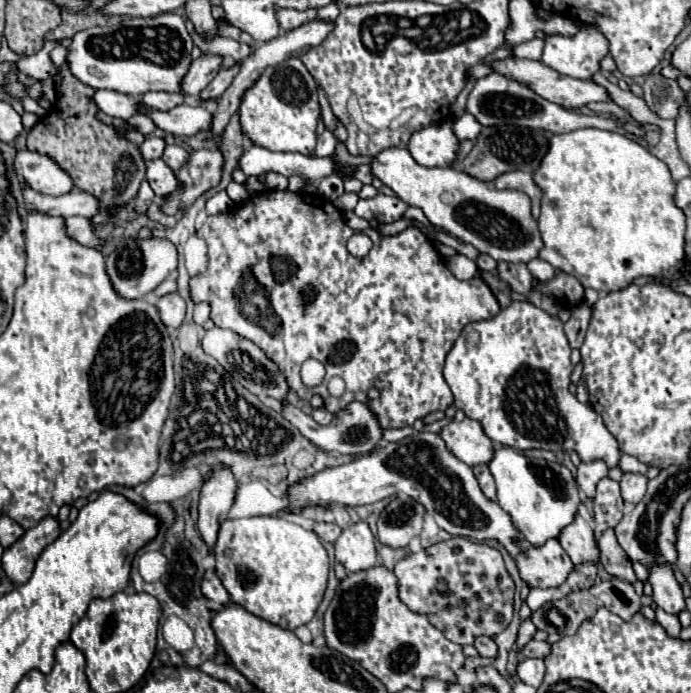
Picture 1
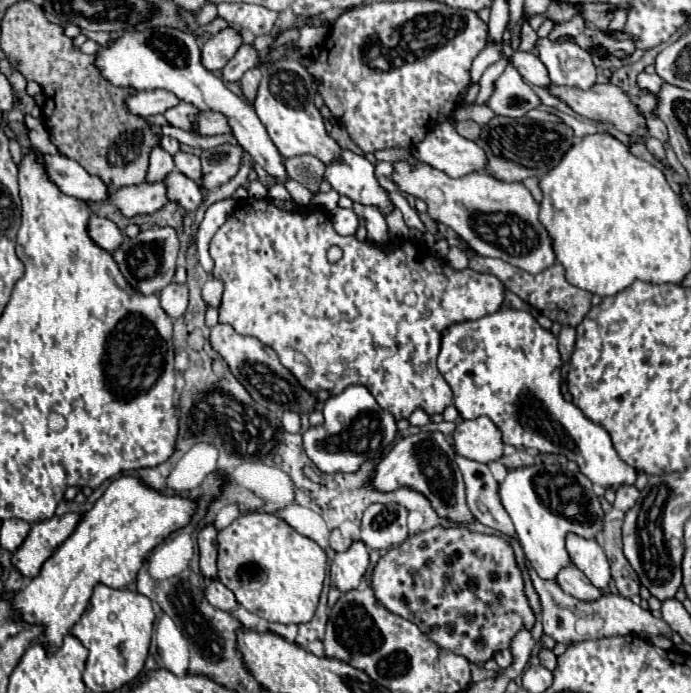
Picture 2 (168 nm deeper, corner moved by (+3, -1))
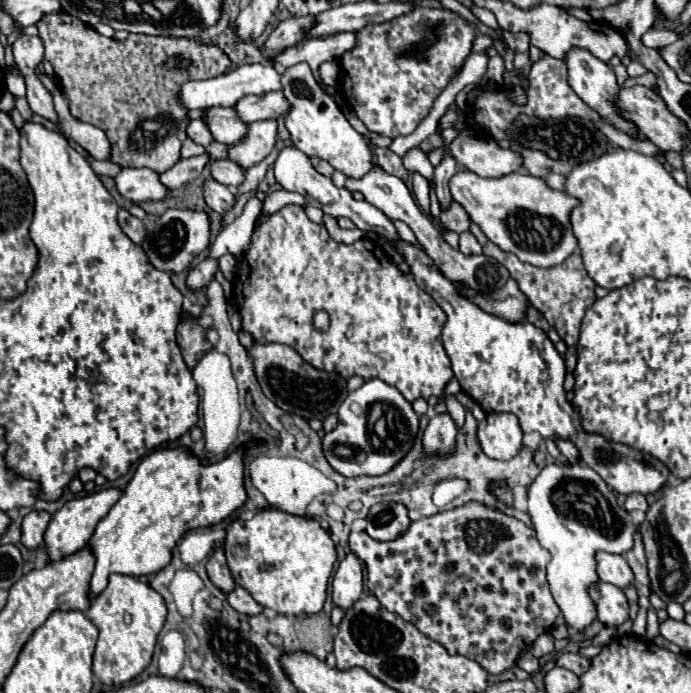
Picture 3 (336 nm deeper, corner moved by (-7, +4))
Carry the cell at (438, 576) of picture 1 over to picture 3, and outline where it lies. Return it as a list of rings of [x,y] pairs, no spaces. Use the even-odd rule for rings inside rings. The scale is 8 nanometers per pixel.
[[[466,502],[464,506],[458,506],[454,510],[446,510],[446,512],[438,512],[434,516],[428,516],[428,518],[420,518],[420,520],[412,522],[408,526],[408,530],[392,542],[376,542],[366,532],[358,532],[358,534],[352,532],[350,534],[350,550],[364,562],[366,572],[368,572],[366,586],[386,610],[392,610],[394,614],[400,614],[404,620],[412,622],[424,636],[432,638],[434,642],[440,642],[450,654],[462,654],[466,658],[472,658],[474,662],[480,662],[480,666],[484,666],[484,670],[488,674],[500,674],[504,670],[510,670],[512,664],[516,664],[522,650],[528,650],[540,634],[552,630],[552,626],[554,626],[554,622],[560,614],[560,610],[558,610],[558,606],[556,606],[556,602],[550,594],[548,582],[546,582],[548,552],[540,546],[540,542],[536,538],[536,530],[532,530],[530,526],[520,522],[518,518],[508,516],[508,514],[496,510],[496,508],[484,506],[480,502]]]

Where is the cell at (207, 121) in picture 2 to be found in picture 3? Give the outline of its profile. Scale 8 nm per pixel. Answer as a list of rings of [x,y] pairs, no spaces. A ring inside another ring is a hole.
[[[268,92],[260,96],[244,96],[236,104],[236,112],[242,122],[252,124],[256,120],[268,120],[268,118],[280,118],[290,110],[288,100],[282,92]]]

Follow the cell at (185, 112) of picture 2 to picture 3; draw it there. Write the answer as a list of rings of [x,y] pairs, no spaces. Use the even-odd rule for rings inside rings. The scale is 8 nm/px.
[[[208,108],[204,120],[216,142],[236,144],[240,138],[244,138],[244,134],[248,134],[248,126],[236,118],[236,112],[232,108]]]

